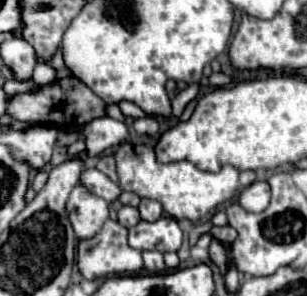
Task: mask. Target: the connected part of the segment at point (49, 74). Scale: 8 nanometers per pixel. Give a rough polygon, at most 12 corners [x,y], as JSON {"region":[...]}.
{"region":[[39,61],[33,71],[37,85],[49,85],[57,81],[57,71]]}

